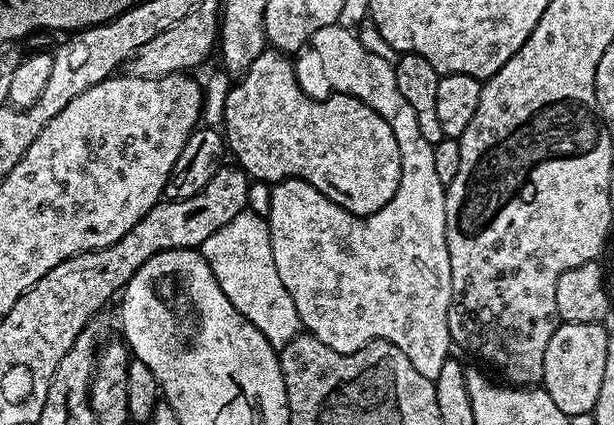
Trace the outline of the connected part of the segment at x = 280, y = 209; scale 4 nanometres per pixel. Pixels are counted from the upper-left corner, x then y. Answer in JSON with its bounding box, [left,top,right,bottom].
[267,23,453,381]

